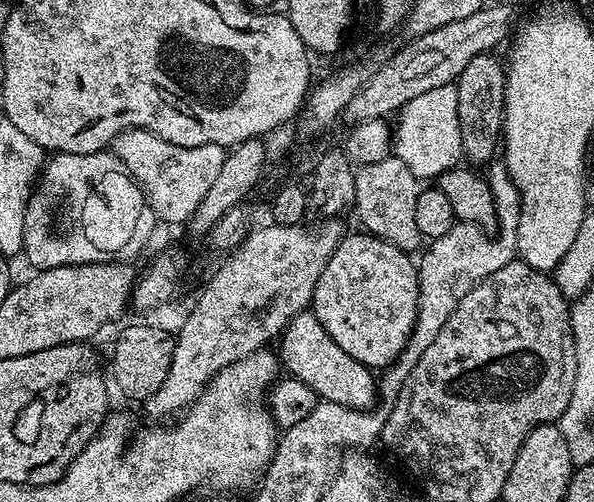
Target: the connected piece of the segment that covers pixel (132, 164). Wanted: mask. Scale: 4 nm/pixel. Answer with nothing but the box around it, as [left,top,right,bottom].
[110,129,225,226]

